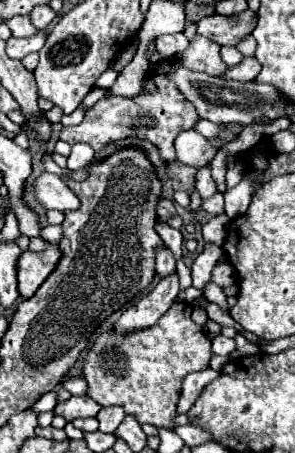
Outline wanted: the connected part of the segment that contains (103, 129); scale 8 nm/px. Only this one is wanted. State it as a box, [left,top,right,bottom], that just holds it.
[60,67,200,163]

